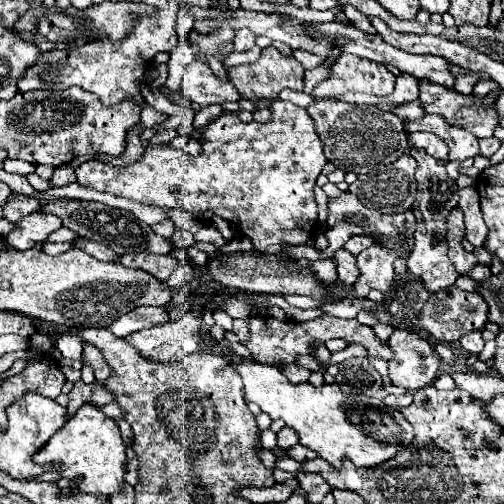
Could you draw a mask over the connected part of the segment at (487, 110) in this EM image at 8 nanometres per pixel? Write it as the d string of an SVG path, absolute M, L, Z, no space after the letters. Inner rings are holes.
M421 80L419 102L425 114L441 114L447 124L469 130L475 138L491 138L499 124L495 104L483 106L483 98L475 94L461 94L431 80Z

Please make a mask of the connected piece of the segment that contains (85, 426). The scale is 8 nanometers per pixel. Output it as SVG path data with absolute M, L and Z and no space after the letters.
M83 404L77 414L71 416L67 424L47 442L47 446L35 454L35 462L61 462L61 478L67 480L69 486L77 488L77 492L111 496L119 492L119 484L125 482L125 444L121 440L119 426L95 404Z

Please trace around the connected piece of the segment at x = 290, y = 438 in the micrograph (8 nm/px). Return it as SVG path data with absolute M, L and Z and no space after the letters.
M287 426L287 428L283 428L283 430L277 434L277 446L279 446L279 448L283 448L283 450L287 450L287 448L295 446L297 442L299 442L299 436L297 436L297 432L295 432L295 430L291 430L289 426Z

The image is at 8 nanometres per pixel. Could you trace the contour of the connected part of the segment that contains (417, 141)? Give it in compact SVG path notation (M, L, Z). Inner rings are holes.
M415 132L409 136L409 142L418 149L424 149L435 160L448 161L449 147L443 140L430 132Z

